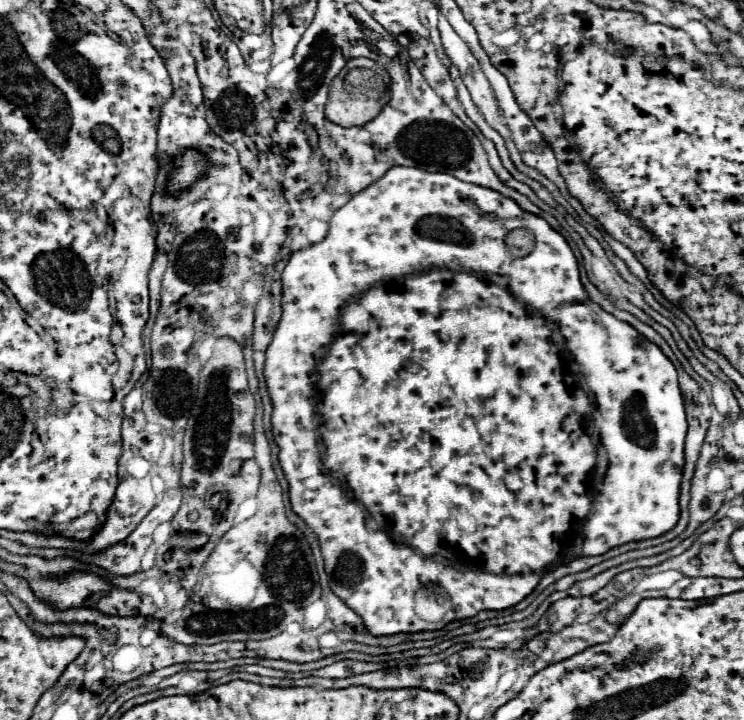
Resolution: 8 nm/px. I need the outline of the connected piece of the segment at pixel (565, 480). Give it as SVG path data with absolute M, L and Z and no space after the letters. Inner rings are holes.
M392 167L392 169L388 169L388 171L386 171L386 175L382 175L382 177L380 177L380 179L378 179L378 181L374 181L374 183L372 183L372 187L366 187L366 189L364 189L364 191L360 191L360 193L356 193L356 195L354 195L354 197L352 197L352 199L350 199L350 201L348 201L348 203L346 203L346 205L344 205L344 207L340 207L340 209L338 209L338 211L336 211L336 213L334 213L334 215L332 215L332 219L330 219L330 231L328 231L328 235L326 235L326 239L324 239L324 241L320 241L320 243L314 243L314 245L310 245L310 247L308 247L308 249L300 249L300 251L296 251L296 253L292 253L292 257L290 257L290 261L288 261L288 265L286 265L286 267L284 267L284 271L282 271L282 319L280 319L280 323L278 323L278 327L276 327L276 331L274 331L274 339L272 339L272 343L270 343L270 345L268 345L268 351L266 351L266 363L264 363L264 379L266 379L266 389L268 389L268 395L270 395L270 401L272 401L272 407L274 407L274 411L272 411L272 437L274 437L274 443L276 443L276 445L278 445L278 449L280 449L280 451L278 451L278 461L280 461L280 467L282 467L282 471L284 471L284 477L286 477L286 481L288 481L288 495L290 495L290 505L292 505L292 511L294 511L294 513L296 513L296 515L298 515L298 517L300 517L300 519L302 519L302 521L304 521L304 523L306 523L306 525L308 525L308 527L310 527L310 529L312 529L312 531L314 531L314 533L316 533L316 537L318 537L318 543L320 543L320 549L322 549L322 557L324 557L324 569L326 569L326 573L328 573L328 579L330 579L330 589L332 589L332 591L334 591L334 593L336 593L336 595L338 595L338 597L340 597L340 599L342 599L342 601L344 601L344 603L346 603L346 605L348 605L348 607L350 607L350 609L352 609L352 611L354 611L354 613L356 613L356 615L358 615L358 617L360 617L360 619L362 619L362 621L364 621L364 627L366 627L366 629L368 629L368 631L370 631L370 633L372 633L372 635L374 635L374 637L382 637L382 635L396 635L396 633L418 633L418 631L436 631L436 629L442 629L442 627L444 627L444 625L448 625L448 623L450 623L450 621L456 621L456 619L468 619L468 617L474 617L474 615L478 615L478 613L480 613L480 611L502 611L502 609L510 609L510 607L514 607L514 605L516 605L516 603L520 603L520 601L522 601L522 599L524 599L524 597L528 597L528 595L530 595L530 593L532 593L532 591L534 591L534 589L536 589L536 585L538 585L538 583L540 583L540 579L542 579L542 575L540 575L540 573L538 573L538 571L546 571L546 567L548 567L548 569L550 569L550 567L552 567L552 563L554 563L554 561L556 561L556 559L558 559L558 555L560 555L560 553L558 553L558 551L564 551L564 549L566 549L566 547L568 547L568 541L570 541L570 537L572 537L572 535L574 535L574 533L576 533L576 531L572 531L572 529L574 529L574 523L580 523L580 521L582 521L582 519L584 519L584 517L586 517L586 515L588 515L588 513L590 513L590 515L588 515L588 517L586 517L586 521L584 521L584 527L582 527L582 535L584 535L584 555L586 555L586 551L588 551L588 557L592 557L592 555L602 555L602 553L606 553L606 551L610 551L610 549L614 549L614 547L618 547L618 545L624 545L624 543L630 543L630 541L642 541L642 539L654 539L654 537L660 537L660 535L664 535L664 533L668 533L668 531L670 531L670 529L674 529L674 527L676 527L676 523L678 523L678 519L680 519L680 505L678 505L678 497L680 497L680 483L682 483L682 469L684 469L684 439L686 439L686 433L688 433L688 423L686 423L686 413L684 413L684 399L682 399L682 393L680 393L680 387L678 387L678 379L676 379L676 369L674 369L674 365L672 365L672 361L670 361L670 359L668 359L668 357L666 357L666 355L664 355L664 353L662 353L662 349L660 349L660 347L658 347L658 345L656 345L656 343L652 343L652 341L648 341L648 339L646 339L646 337L642 337L642 335L640 335L640 333L638 333L638 331L636 331L636 329L634 329L634 327L632 327L632 325L630 325L630 323L624 323L624 321L618 321L618 319L616 319L616 317L614 317L614 315L610 315L610 313L608 313L608 311L604 311L604 309L602 309L602 307L600 307L600 305L598 305L598 303L594 303L594 301L592 301L592 299L590 299L590 297L588 297L588 293L586 293L586 291L584 291L584 287L582 287L582 283L580 283L580 271L578 271L578 261L576 261L576 257L574 257L574 253L572 253L572 249L570 249L570 245L568 245L568 243L566 243L566 239L564 239L564 237L562 237L562 235L560 235L560 233L558 233L558 231L554 231L554 229L552 229L552 227L550 227L550 225L548 225L548 223L546 223L546 221L544 221L544 219L542 219L542 217L540 217L540 215L534 215L534 213L528 213L528 211L524 211L524 209L522 209L522 207L520 207L520 205L518 205L518 203L516 203L516 201L514 201L514 199L510 199L510 197L506 197L506 195L502 195L502 193L498 193L498 191L494 191L494 189L488 189L488 187L480 187L480 185L474 185L474 183L466 183L466 181L460 181L460 179L456 179L456 177L454 177L454 175L448 175L448 173L430 173L430 171L422 171L422 169L418 169L418 167ZM518 227L524 227L524 229L530 229L530 231L532 231L532 233L534 233L534 237L536 237L536 245L534 245L534 251L532 251L532 253L530 253L530 255L526 255L526 257L512 257L512 255L510 255L510 253L508 253L508 249L506 249L506 243L504 243L504 237L506 237L506 235L508 235L508 233L510 233L510 231L512 231L512 229L518 229ZM474 271L480 271L480 273L492 273L492 275L500 275L500 277L504 277L504 275L506 275L506 277L510 277L510 283L508 283L508 289L510 289L510 291L508 291L508 289L506 289L506 287L500 287L500 285L496 285L496 283L492 283L492 281L490 281L490 279L486 279L486 277L484 277L484 275L480 275L480 273L474 273ZM396 277L400 277L400 279L398 279L398 281L394 281L394 283L390 283L390 285L378 285L378 283L384 283L384 281L388 281L388 279L396 279ZM540 315L542 315L542 317L548 317L548 318L550 318L550 319L551 319L551 321L553 321L553 322L554 322L554 323L555 323L555 324L556 324L556 325L557 325L557 326L558 326L558 327L559 327L559 330L560 330L560 333L561 333L561 336L562 336L562 337L563 337L563 341L564 341L564 346L563 346L563 348L562 348L562 349L560 349L560 347L558 347L558 345L556 345L556 343L554 343L554 339L552 339L552 329L550 329L550 327L548 327L548 325L546 325L546 321L544 321L544 319L542 319L542 317L540 317ZM326 345L328 345L328 351L326 351L326 355L324 355L324 359L322 359L322 361L320 361L320 363L318 363L318 367L316 367L316 359L318 359L318 355L320 355L320 353L322 353L322 349L324 349L324 347L326 347ZM562 350L563 350L563 351L565 351L565 352L567 352L567 353L572 353L572 355L574 355L574 364L573 364L573 362L564 362L564 359L562 359ZM571 372L572 372L572 374L573 374L573 375L580 375L580 376L581 376L581 377L580 377L580 378L581 378L581 379L580 379L580 380L579 380L579 381L581 381L581 383L582 383L582 384L578 384L578 385L571 385L571 381L570 381L570 378L571 378ZM316 373L318 373L318 389L320 389L320 401L318 401L318 415L316 415L316 403L314 403L314 395L312 395L312 385L314 385L314 381L316 381ZM588 393L592 393L592 396L593 396L593 397L594 397L594 399L596 399L596 405L598 405L598 407L596 407L596 411L594 411L594 405L592 405L592 401L590 401L590 399L588 399ZM592 411L594 411L594 423L596 423L596 427L600 427L600 441L602 441L602 445L604 445L604 449L606 449L606 451L608 451L608 461L610 461L610 465L608 465L608 473L606 473L606 476L605 476L605 477L604 477L604 479L603 479L603 480L602 480L602 481L600 481L600 482L599 482L599 483L597 483L597 484L596 484L596 489L595 489L595 488L593 488L593 492L592 492L592 493L591 493L591 492L590 492L590 473L592 473L592 469L594 469L594 467L596 467L596 457L598 457L598 441L594 441L594 431L586 431L586 423L584 423L584 421L586 421L586 419L588 419L588 417L586 417L586 415L590 415L590 413L592 413ZM318 425L320 425L320 445L324 445L324 449L322 449L322 461L320 461L320 451L318 451L318 447L316 447L316 437L318 437ZM344 487L346 487L346 489L350 489L350 491L352 491L352 495L354 495L354 497L356 497L356 499L358 499L358 501L360 501L360 503L362 503L362 505L364 505L364 507L366 507L366 509L368 509L368 511L370 511L370 515L372 515L372 517L374 517L374 519L376 519L376 523L378 523L378 525L380 525L380 529L386 529L386 531L388 531L388 533L390 533L390 535L392 535L392 537L396 537L396 539L398 539L398 541L402 541L402 543L404 543L404 545L398 545L398 541L396 541L396 539L392 539L392 537L388 537L388 535L386 535L386 533L384 533L384 531L372 531L372 528L371 528L371 527L370 527L370 526L368 526L368 525L369 525L369 524L367 524L367 521L368 521L368 520L366 520L366 513L364 513L364 509L362 509L362 507L360 507L360 503L358 503L358 501L356 501L356 499L346 499L346 497L344 497ZM448 555L452 555L452 559L454 559L454 565L452 565L452 567L448 567L448 565L442 565L442 563L438 563L438 561L434 561L434 559L426 559L426 557L438 557L438 559L440 559L440 557L448 557ZM458 559L466 559L466 561L464 561L464 563L472 563L472 561L474 561L474 563L476 563L476 565L478 565L478 567L480 567L480 569L484 569L484 571L486 571L486 573L484 573L484 571L472 571L472 569L468 569L468 571L466 571L466 569L454 569L454 567L456 567L456 563L458 563ZM426 583L436 583L436 585L442 585L442 587L444 587L444 589L446 589L446 593L448 593L448 597L450 597L450 601L452 601L452 609L450 609L450 611L446 611L446 615L444 615L444 619L442 619L442 621L438 621L438 623L428 623L428 621L424 621L424 619L420 619L420 617L418 617L418 615L416 615L416 613L414 613L414 593L416 593L416 591L418 591L418 589L420 589L420 587L422 587L422 585L426 585Z

